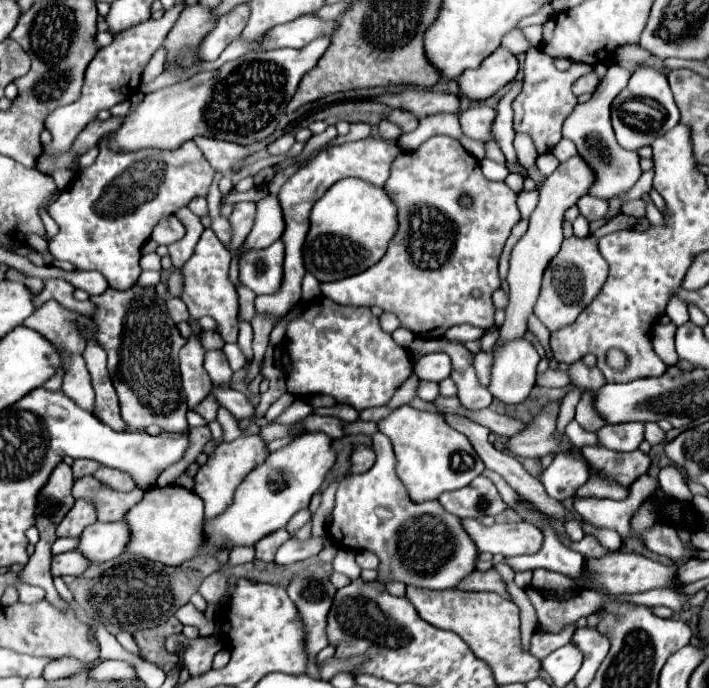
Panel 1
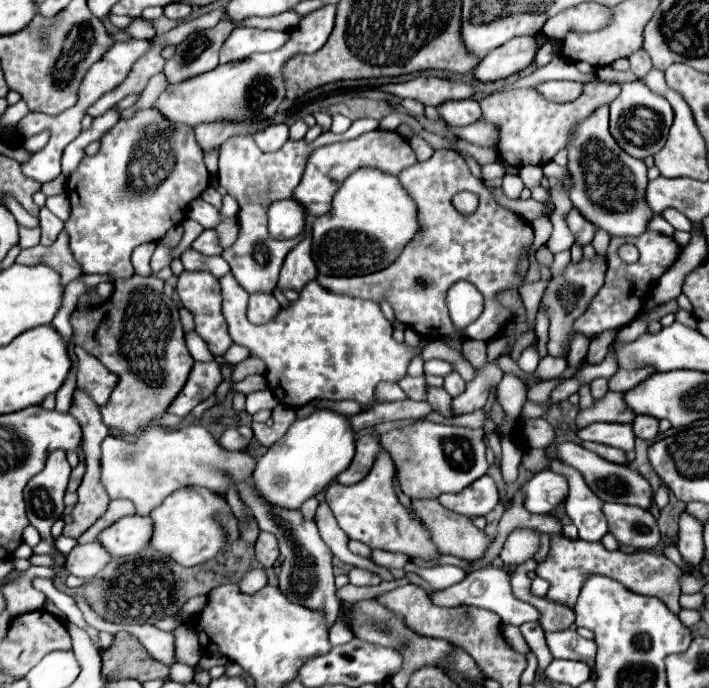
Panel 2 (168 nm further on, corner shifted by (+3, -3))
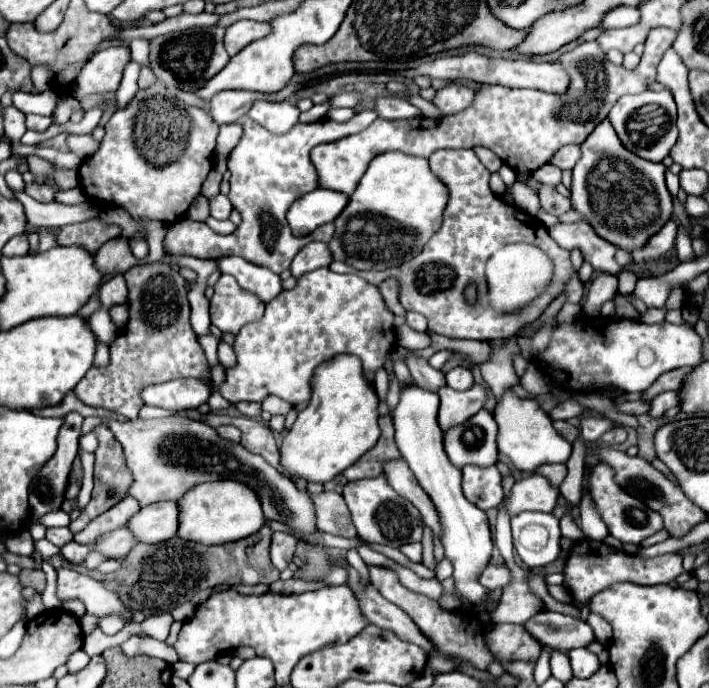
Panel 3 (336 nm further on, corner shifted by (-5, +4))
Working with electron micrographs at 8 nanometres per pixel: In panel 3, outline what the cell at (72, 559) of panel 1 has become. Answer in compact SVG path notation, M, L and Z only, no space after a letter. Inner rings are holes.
M124 526L124 528L116 528L112 532L98 536L96 544L90 546L90 550L102 554L106 560L122 560L132 550L134 544L136 540L132 540L132 534Z

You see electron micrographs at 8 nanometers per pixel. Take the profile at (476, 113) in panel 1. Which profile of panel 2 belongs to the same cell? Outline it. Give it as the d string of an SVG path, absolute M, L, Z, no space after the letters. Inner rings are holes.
M460 99L460 101L444 101L440 107L436 107L440 117L454 127L464 127L470 123L476 123L482 115L478 101L474 99Z

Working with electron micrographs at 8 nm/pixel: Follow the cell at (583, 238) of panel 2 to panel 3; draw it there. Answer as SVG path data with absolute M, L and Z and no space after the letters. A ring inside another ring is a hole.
M574 222L574 224L556 224L548 228L550 236L556 240L566 250L578 248L588 260L596 272L608 272L608 274L618 274L622 272L620 264L616 264L614 254L616 246L600 238L594 228L588 222Z

